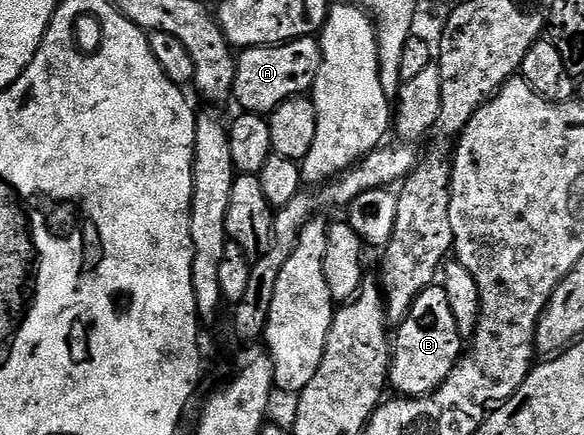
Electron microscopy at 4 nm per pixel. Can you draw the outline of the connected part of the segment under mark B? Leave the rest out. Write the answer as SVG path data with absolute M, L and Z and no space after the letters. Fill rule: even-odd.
M442 284L430 285L413 303L409 315L393 333L393 348L391 351L391 368L389 370L389 385L400 397L428 397L453 371L459 358L465 352L465 339L457 331L457 323L453 320L453 311L449 308L449 295L445 295Z

